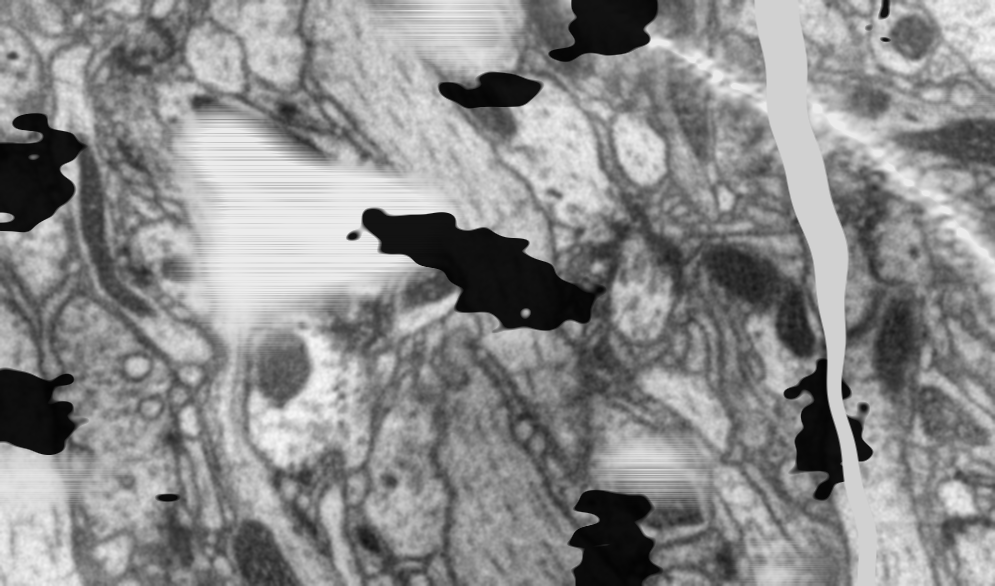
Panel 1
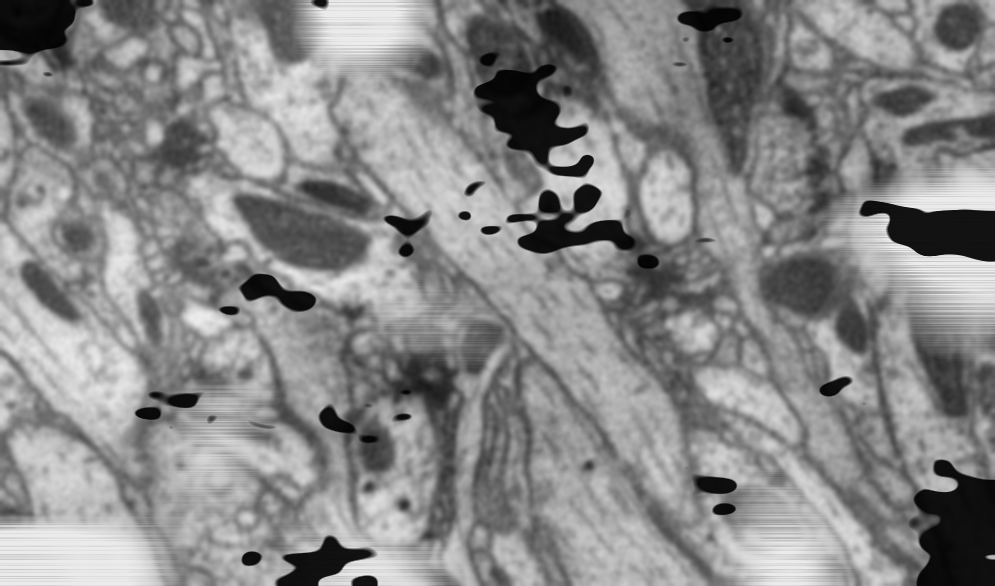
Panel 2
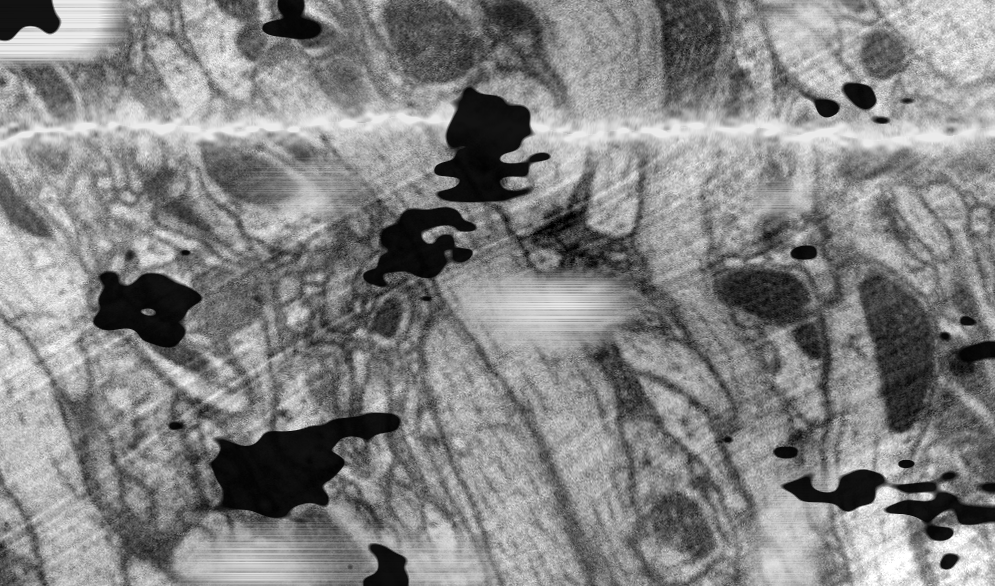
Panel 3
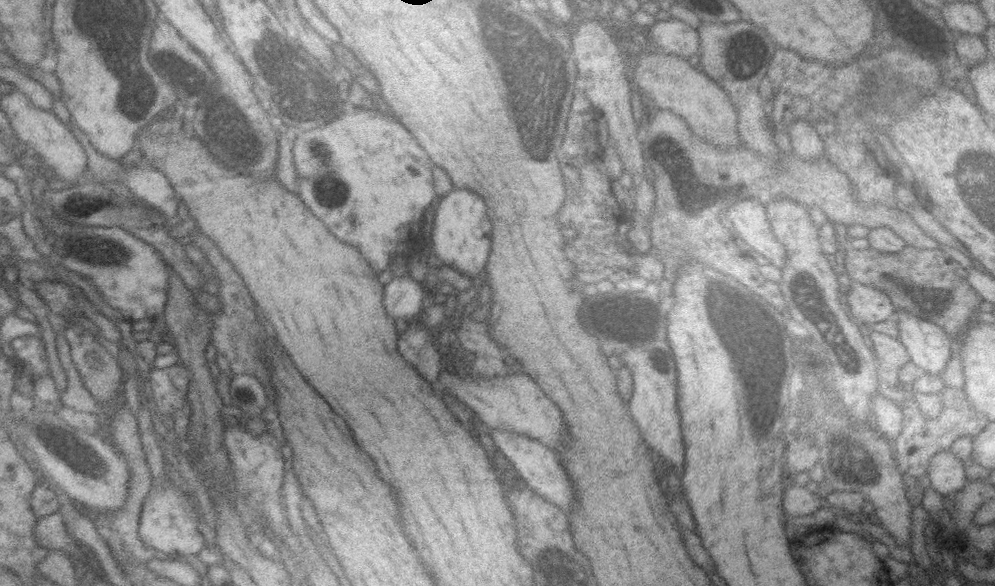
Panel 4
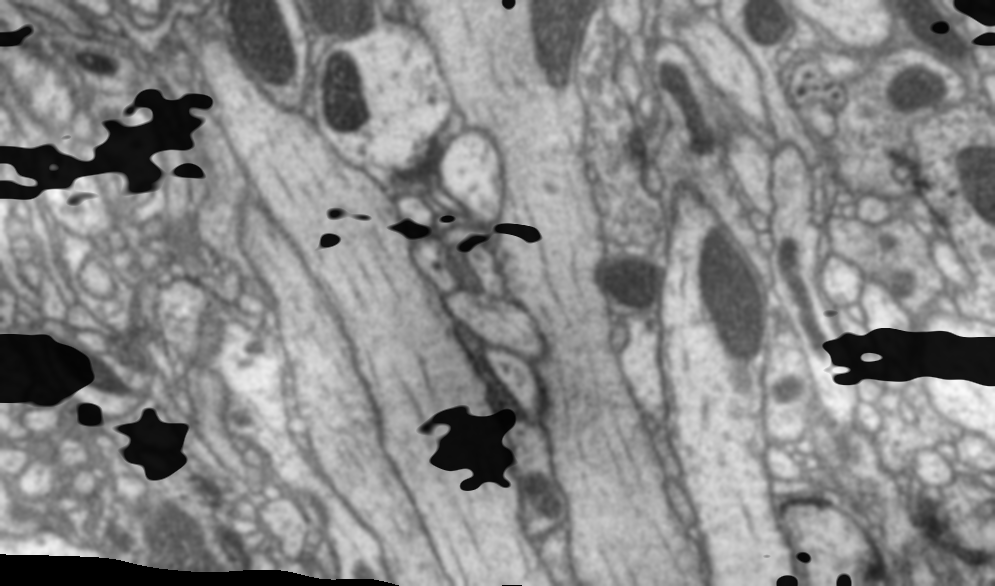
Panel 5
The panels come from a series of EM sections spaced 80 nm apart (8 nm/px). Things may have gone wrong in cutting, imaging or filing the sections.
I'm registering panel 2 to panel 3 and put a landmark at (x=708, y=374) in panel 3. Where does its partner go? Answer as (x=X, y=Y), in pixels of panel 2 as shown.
(x=768, y=392)

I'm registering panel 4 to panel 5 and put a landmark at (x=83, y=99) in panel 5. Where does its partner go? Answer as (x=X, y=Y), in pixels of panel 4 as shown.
(x=60, y=238)

